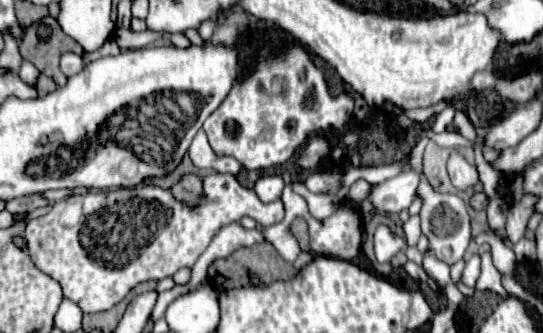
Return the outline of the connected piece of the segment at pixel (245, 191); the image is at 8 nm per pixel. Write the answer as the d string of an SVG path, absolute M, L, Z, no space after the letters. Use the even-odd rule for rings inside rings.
M210 174L204 178L204 198L194 210L178 202L170 192L152 184L108 192L88 192L86 196L76 194L56 202L48 214L30 220L26 224L24 238L28 242L32 262L60 284L64 298L76 302L82 312L104 312L116 306L136 284L144 280L158 282L172 276L176 270L192 268L198 256L208 248L214 234L226 224L240 222L244 216L250 216L262 228L268 228L284 218L284 206L282 200L264 204L254 190L242 186L232 174Z

